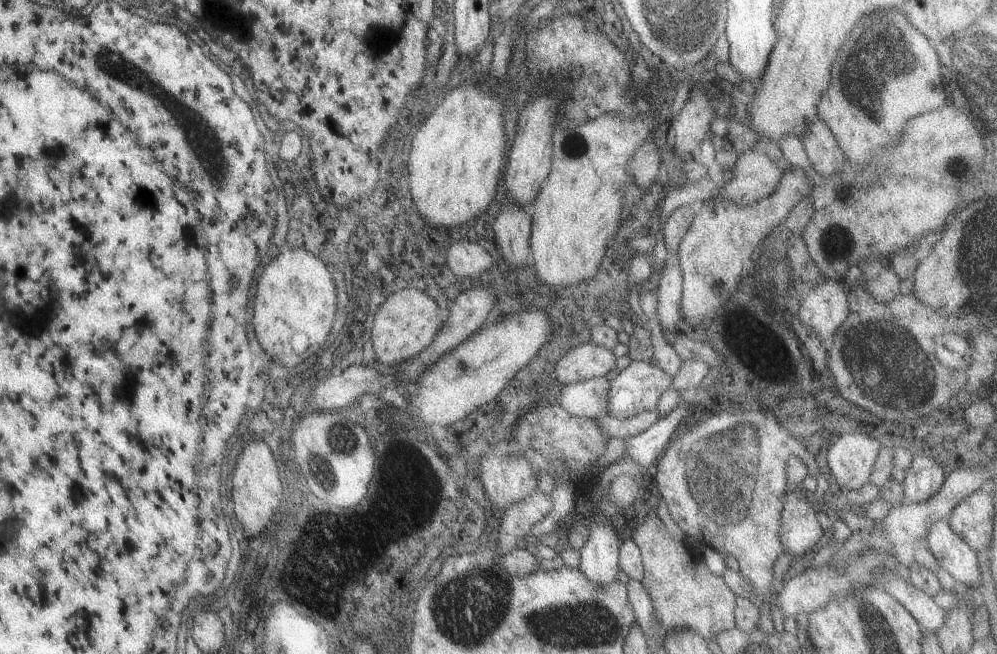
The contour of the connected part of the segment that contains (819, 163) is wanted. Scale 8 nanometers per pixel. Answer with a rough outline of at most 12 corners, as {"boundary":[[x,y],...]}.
{"boundary":[[823,122],[801,136],[811,168],[827,176],[842,168],[843,152]]}

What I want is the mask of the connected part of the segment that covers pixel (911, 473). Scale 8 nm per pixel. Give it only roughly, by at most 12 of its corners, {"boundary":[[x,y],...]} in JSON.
{"boundary":[[915,456],[901,480],[904,502],[936,494],[946,475]]}

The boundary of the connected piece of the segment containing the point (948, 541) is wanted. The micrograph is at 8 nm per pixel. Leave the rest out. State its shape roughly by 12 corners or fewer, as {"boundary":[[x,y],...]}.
{"boundary":[[933,520],[925,540],[955,584],[976,591],[981,578],[976,552]]}

